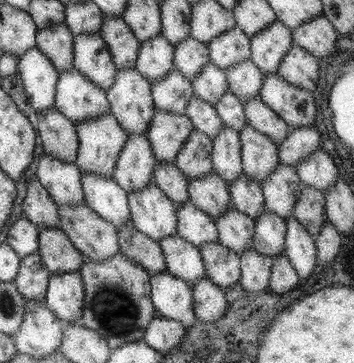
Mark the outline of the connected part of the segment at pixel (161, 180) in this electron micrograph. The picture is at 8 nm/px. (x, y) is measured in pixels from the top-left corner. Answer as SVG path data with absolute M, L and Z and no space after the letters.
M157 162L154 182L176 204L187 202L190 198L189 179L177 168L175 162Z

